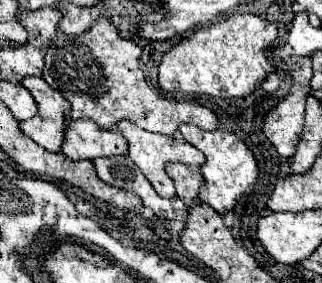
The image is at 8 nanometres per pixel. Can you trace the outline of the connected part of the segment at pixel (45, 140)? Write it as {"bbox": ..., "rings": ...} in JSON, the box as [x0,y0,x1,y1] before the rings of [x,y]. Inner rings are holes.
{"bbox":[19,76,69,152],"rings":[[[25,76],[21,84],[31,92],[37,102],[37,116],[19,122],[21,132],[45,150],[59,152],[63,144],[63,126],[67,116],[65,112],[69,110],[67,100],[41,76]]]}

